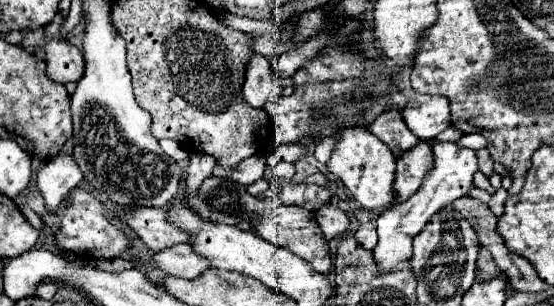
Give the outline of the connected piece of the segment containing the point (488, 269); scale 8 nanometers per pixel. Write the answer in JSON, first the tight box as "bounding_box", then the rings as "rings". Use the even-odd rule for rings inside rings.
{"bounding_box":[477,248,501,282],"rings":[[[481,248],[481,250],[479,250],[479,258],[477,258],[477,272],[479,272],[479,280],[481,280],[481,282],[491,280],[491,278],[495,278],[497,274],[501,274],[501,270],[497,268],[497,264],[493,262],[491,252],[487,252],[485,248]]]}

